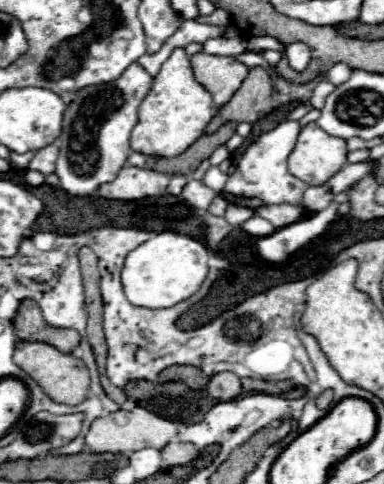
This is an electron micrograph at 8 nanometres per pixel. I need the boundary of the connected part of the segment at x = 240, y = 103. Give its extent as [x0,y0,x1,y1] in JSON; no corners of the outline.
[206,68,274,134]

